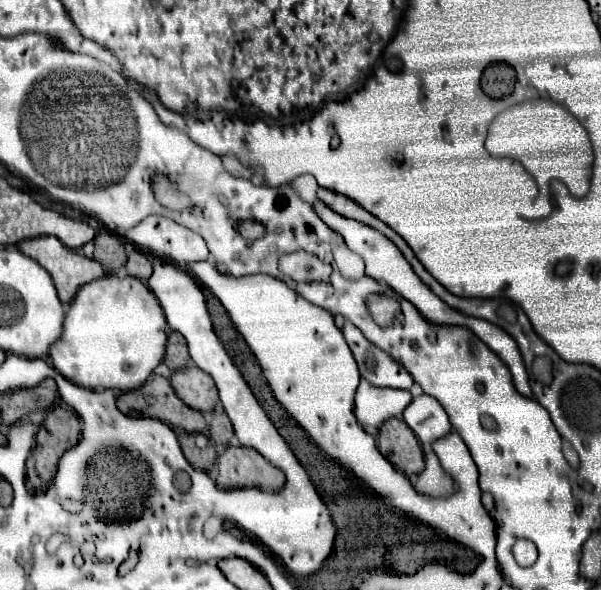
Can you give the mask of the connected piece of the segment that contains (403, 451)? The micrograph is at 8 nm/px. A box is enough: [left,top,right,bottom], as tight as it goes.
[379,419,425,475]

